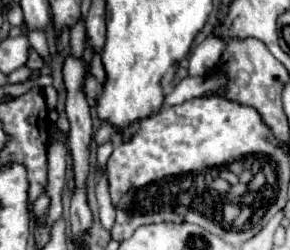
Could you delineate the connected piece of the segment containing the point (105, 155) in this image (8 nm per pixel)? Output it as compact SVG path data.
M105 143L105 145L101 145L101 147L97 149L97 169L103 169L103 171L105 171L107 159L109 159L109 155L111 155L111 151L113 151L113 143Z

